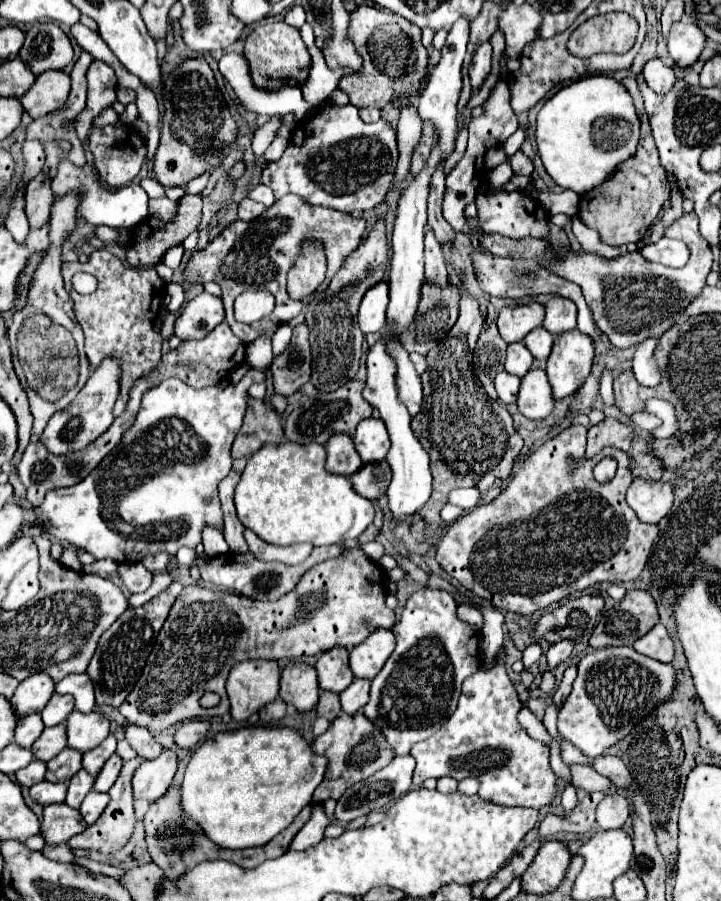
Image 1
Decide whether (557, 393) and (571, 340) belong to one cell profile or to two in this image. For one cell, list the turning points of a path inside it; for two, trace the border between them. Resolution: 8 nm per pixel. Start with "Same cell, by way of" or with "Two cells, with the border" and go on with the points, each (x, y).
Same cell, by way of (563, 367)

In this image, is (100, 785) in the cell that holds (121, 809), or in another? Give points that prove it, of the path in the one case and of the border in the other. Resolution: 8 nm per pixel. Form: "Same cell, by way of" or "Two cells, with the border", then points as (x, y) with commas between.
Two cells, with the border (108, 792), (116, 782), (116, 779), (118, 779), (118, 775), (120, 775), (125, 762)

